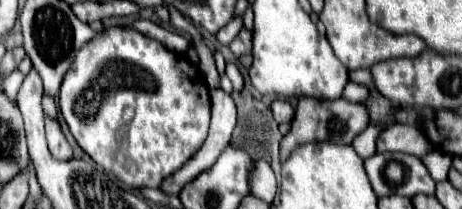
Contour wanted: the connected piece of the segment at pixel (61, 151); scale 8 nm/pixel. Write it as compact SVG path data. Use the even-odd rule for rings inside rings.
M44 116L44 122L46 122L46 138L48 138L48 148L50 152L54 154L54 158L58 160L70 160L72 158L72 148L60 128L60 122L52 116Z

